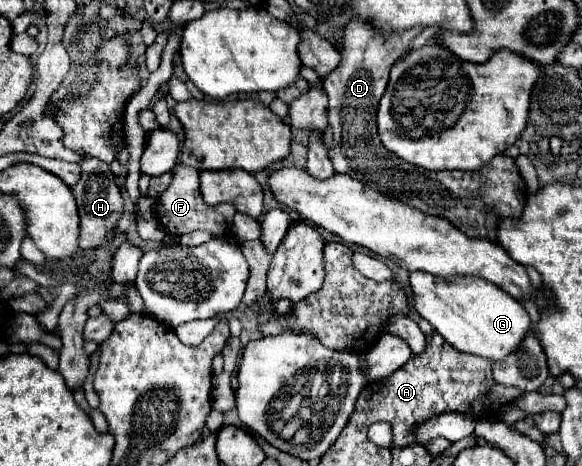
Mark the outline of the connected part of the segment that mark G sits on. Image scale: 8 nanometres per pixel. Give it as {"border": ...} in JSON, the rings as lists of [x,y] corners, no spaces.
{"border":[[[413,271],[409,283],[417,313],[429,321],[449,345],[463,353],[493,361],[505,359],[531,329],[531,319],[523,305],[511,299],[503,289],[495,289],[489,281],[479,281],[479,277],[451,277],[451,281],[445,281],[423,271]]]}

